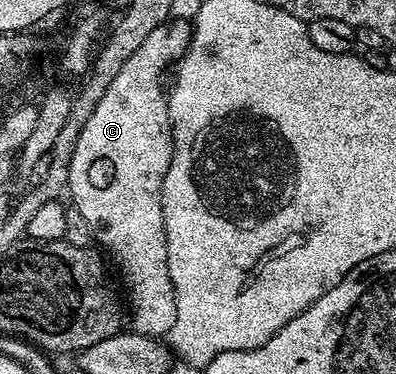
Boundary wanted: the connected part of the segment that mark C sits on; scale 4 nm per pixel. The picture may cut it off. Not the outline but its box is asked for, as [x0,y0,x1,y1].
[67,19,194,339]

